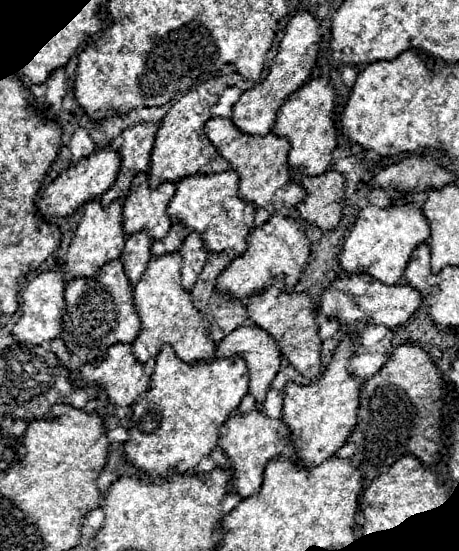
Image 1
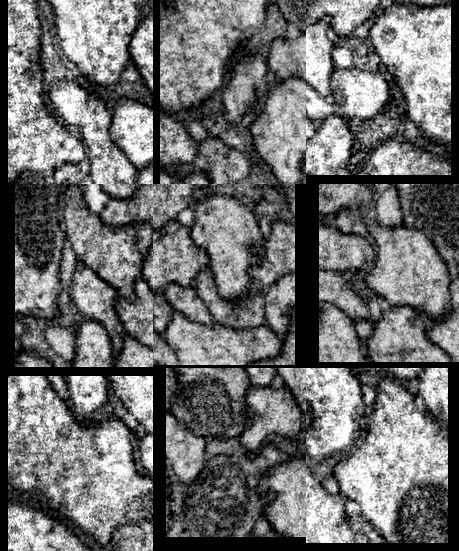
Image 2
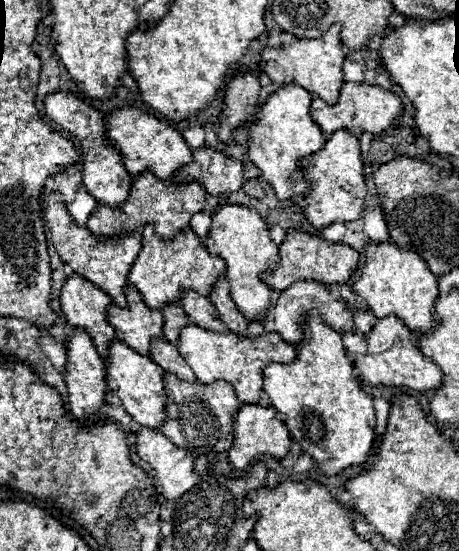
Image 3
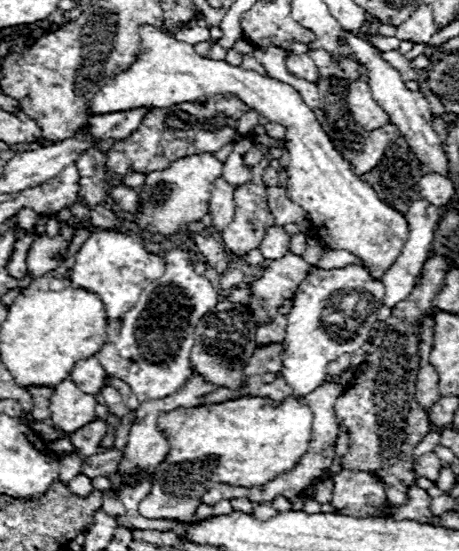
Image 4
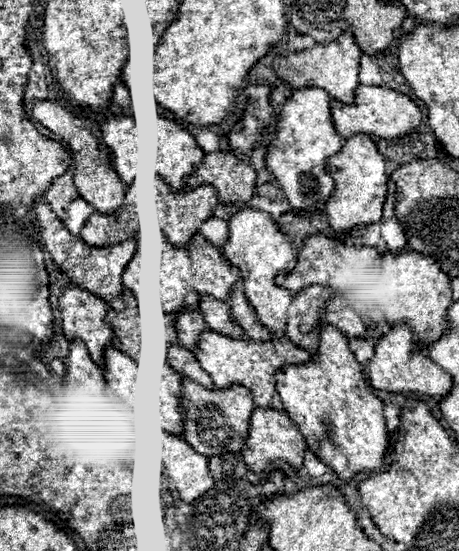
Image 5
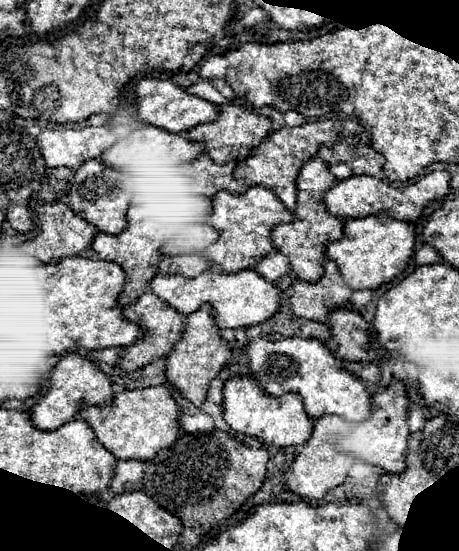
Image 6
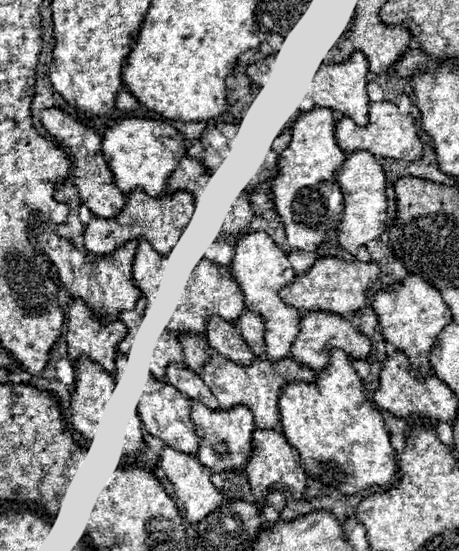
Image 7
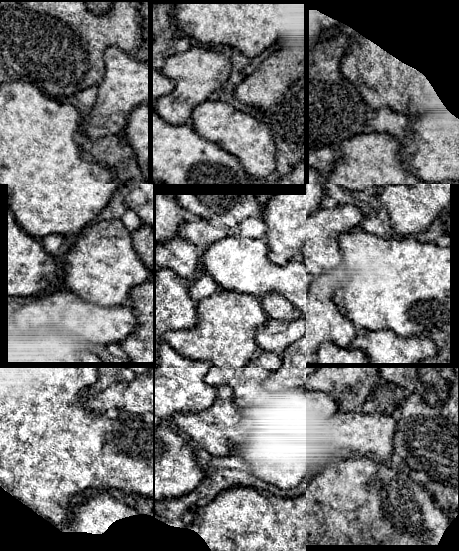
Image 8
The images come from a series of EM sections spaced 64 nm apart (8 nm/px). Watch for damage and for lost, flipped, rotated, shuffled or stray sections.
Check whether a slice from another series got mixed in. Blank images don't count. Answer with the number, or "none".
4

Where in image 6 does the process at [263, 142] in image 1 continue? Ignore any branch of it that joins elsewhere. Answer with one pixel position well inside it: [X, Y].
[303, 242]

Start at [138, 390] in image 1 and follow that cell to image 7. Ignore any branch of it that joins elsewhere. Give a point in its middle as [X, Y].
[273, 462]

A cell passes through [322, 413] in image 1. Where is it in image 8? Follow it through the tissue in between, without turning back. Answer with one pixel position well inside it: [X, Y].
[368, 170]

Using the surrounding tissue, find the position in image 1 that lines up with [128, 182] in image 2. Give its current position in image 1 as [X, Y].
[252, 134]

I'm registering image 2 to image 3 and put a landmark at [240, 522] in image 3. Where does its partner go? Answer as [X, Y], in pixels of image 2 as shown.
[253, 508]

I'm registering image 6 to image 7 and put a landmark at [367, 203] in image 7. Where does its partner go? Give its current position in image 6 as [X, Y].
[256, 421]

